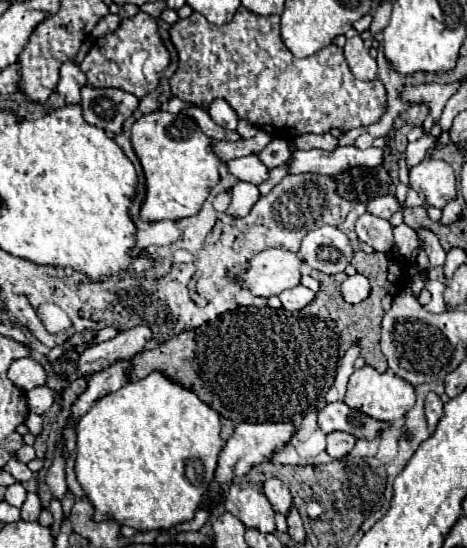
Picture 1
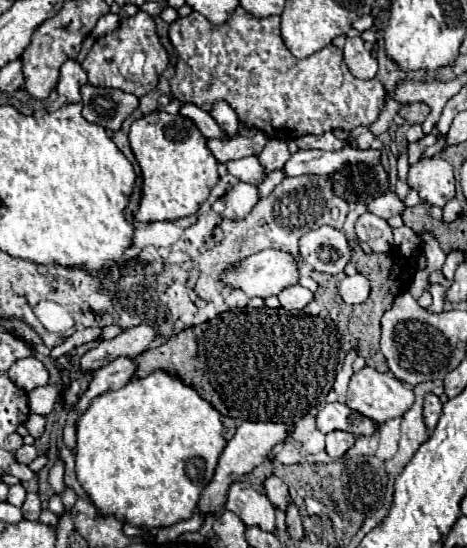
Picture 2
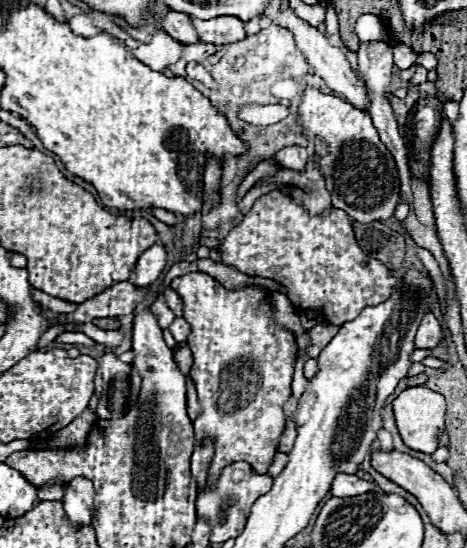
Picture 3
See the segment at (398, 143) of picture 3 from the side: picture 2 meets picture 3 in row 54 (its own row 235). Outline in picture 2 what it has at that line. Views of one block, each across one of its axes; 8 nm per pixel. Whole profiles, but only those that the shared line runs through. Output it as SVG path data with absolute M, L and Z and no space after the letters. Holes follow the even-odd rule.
M364 212L356 220L356 234L358 240L366 242L374 252L390 252L390 248L394 246L390 224L370 212Z

